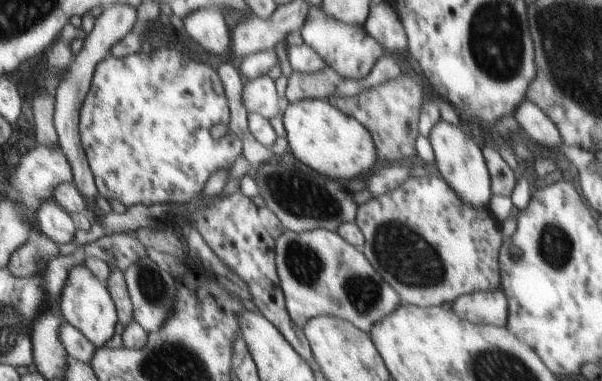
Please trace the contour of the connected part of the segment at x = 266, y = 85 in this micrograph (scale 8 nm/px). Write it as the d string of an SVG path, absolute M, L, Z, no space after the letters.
M267 74L245 83L242 100L248 112L257 112L268 120L281 115L275 82Z

